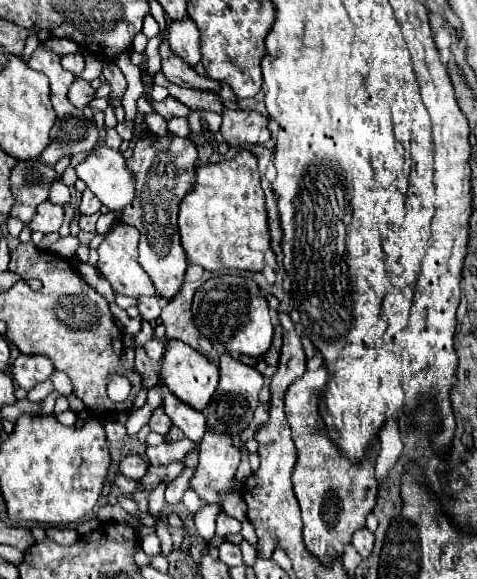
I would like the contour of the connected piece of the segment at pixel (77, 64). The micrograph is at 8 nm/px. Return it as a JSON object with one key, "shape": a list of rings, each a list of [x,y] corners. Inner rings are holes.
{"shape":[[[77,53],[77,55],[65,55],[65,57],[61,59],[61,65],[63,65],[63,69],[67,69],[67,71],[71,71],[75,77],[79,77],[81,71],[83,71],[83,67],[85,67],[85,59],[83,59],[81,53]]]}

